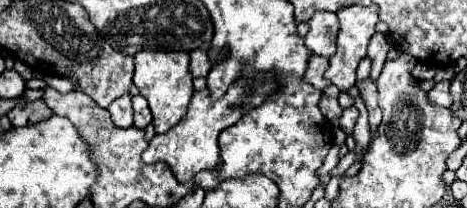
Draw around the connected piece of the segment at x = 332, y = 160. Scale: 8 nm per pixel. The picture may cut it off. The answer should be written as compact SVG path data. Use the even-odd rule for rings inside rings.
M332 144L332 148L330 148L330 152L328 152L328 156L326 156L324 164L322 164L322 168L318 170L318 174L328 174L328 172L338 164L338 158L340 158L338 144Z

